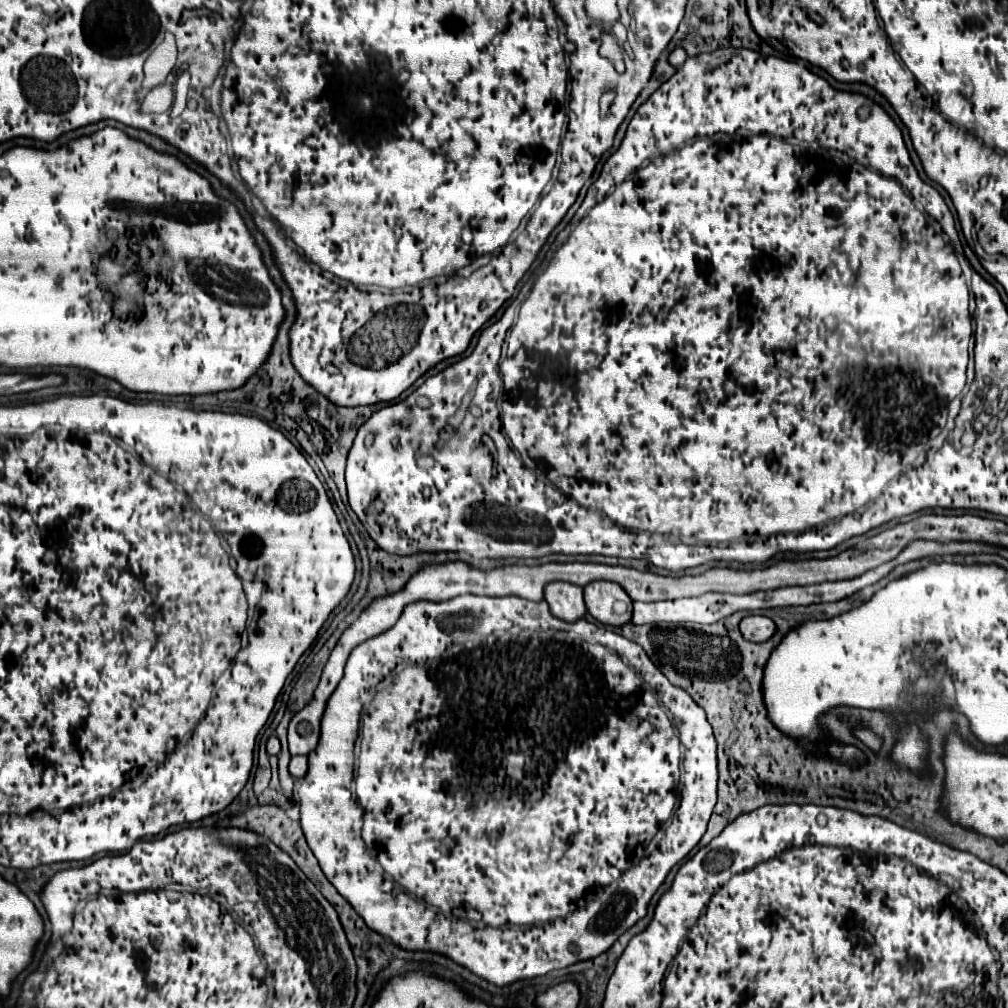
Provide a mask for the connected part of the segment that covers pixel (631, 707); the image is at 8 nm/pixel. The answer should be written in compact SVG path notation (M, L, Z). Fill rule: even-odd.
M460 595L460 597L454 597L454 599L448 599L448 601L440 601L440 603L432 603L432 601L416 601L416 603L410 603L410 605L406 605L406 607L404 607L404 611L402 611L402 615L400 615L400 619L398 619L398 621L396 621L396 625L394 625L394 627L390 627L390 629L388 629L388 631L384 631L384 633L380 633L380 635L376 635L376 637L370 637L370 639L366 639L366 641L364 641L364 643L360 643L360 645L358 645L358 647L356 647L356 649L354 649L354 651L352 651L352 653L350 653L350 657L348 657L348 663L346 663L346 669L344 669L344 677L342 677L342 681L340 681L340 685L338 685L338 687L336 687L336 691L334 691L334 693L332 693L332 697L330 697L330 699L328 699L328 705L326 705L326 711L324 711L324 717L322 717L322 725L320 725L320 741L318 741L318 747L316 747L316 749L314 749L314 751L312 751L312 753L310 753L310 755L308 755L308 773L306 773L306 777L304 777L304 779L302 779L302 783L300 783L300 789L298 789L298 807L300 807L300 821L302 821L302 831L304 831L304 835L306 835L306 841L308 841L308 845L310 845L310 849L312 849L312 853L314 853L314 855L316 855L316 859L318 859L318 863L320 863L320 867L322 867L322 871L324 871L324 875L326 875L326 879L328 879L328 881L330 881L330 883L332 883L332 885L334 885L334 887L336 887L336 891L338 891L338 893L340 893L340 895L342 895L342 897L344 897L344 899L348 899L348 903L350 903L350 905L352 905L352 907L354 907L354 911L356 911L356 913L358 913L358 915L360 915L360 917L362 917L362 919L364 919L364 923L366 923L366 925L368 925L368 927L370 927L370 929L372 929L372 931L376 931L376 933L380 933L380 935L384 935L384 937L388 937L388 939L390 939L390 941L392 941L392 943L394 943L394 945L398 945L398 947L400 947L400 949L406 949L406 951L430 951L430 953L440 953L440 955L444 955L444 957L450 957L450 959L452 959L452 961L454 961L454 963L458 963L458 965L462 965L462 967L466 967L466 969L468 969L468 971L470 971L470 973L474 973L474 975L476 975L476 977L482 977L482 979L486 979L486 981L488 981L488 983L492 983L492 985L498 985L498 987L506 987L506 985L510 985L510 983L516 983L516 981L522 981L522 979L534 979L534 977L544 977L544 975L548 975L548 973L550 973L550 971L560 971L560 969L566 969L566 967L570 967L570 965L574 965L574 963L578 963L578 961L588 961L588 959L594 959L594 957L598 957L598 955L602 955L602 953L606 953L606 951L608 951L608 949L610 949L610 947L612 947L612 943L616 943L616 939L618 939L618 937L620 937L620 935L622 935L622 933L624 933L624 931L628 931L628 929L630 929L630 927L632 927L632 925L636 925L636 923L638 923L638 921L640 921L640 919L642 919L642 917L646 917L646 913L648 913L648 903L650 903L650 899L652 899L652 895L654 895L654 893L656 893L656 891L658 891L658 887L660 887L660 885L662 885L662 883L664 883L664 879L666 879L666 875L668 875L668 873L670 873L670 869L672 869L672 867L674 867L674 865L676 865L676 863L678 863L678 861L682 861L682 859L684 859L684 857L686 857L686 855L688 855L688 853L690 853L690 851L692 851L692 849L694 849L694 847L696 847L696 845L698 845L698 841L700 841L700 839L702 839L702 835L704 835L704 833L706 833L706 827L708 827L708 821L710 821L710 815L712 815L712 811L714 811L714 805L716 805L716 797L718 797L718 793L716 793L716 791L718 791L718 789L716 789L716 787L718 787L718 759L716 759L716 739L714 739L714 733L712 733L712 727L710 727L710 723L708 723L708 719L706 719L706 713L704 713L704 709L702 709L702 707L700 707L700 705L698 705L698 703L696 703L696 701L692 701L692 697L690 697L690 695L689 695L689 694L688 694L688 693L687 693L687 692L686 692L686 691L684 691L684 689L681 689L681 688L679 688L679 687L677 687L677 686L674 686L674 685L670 685L670 683L668 683L668 679L666 679L666 675L664 675L664 673L660 673L660 671L658 671L658 669L656 669L656 667L654 667L654 663L652 663L652 661L650 661L650 659L648 659L648 655L646 655L646 651L644 651L644 649L642 649L642 647L640 647L640 645L638 645L638 643L634 643L634 641L628 641L628 639L626 639L626 637L622 637L622 635L616 635L616 633L614 633L614 631L611 631L611 630L609 630L609 629L607 629L607 628L606 628L606 627L604 627L604 626L598 626L598 625L596 625L596 624L595 624L595 623L592 623L592 622L589 622L589 621L588 621L588 620L586 620L586 619L585 619L585 618L581 618L581 619L578 619L578 621L576 621L576 627L574 627L574 631L576 631L576 635L582 635L582 637L592 637L592 639L588 639L588 643L596 643L596 645L594 645L594 651L596 651L596 653L602 653L602 657L600 657L600 659L602 659L602 663L600 663L600 667L598 667L598 665L596 665L596 663L594 663L594 669L592 669L592 671L588 671L588 675L586 675L586 673L580 673L580 675L578 675L578 673L576 673L576 671L578 671L578 667L580 667L580 655L582 655L582 645L580 645L580 647L574 647L574 649L572 649L572 643L566 643L566 641L562 641L562 635L566 635L566 633L562 633L562 631L564 631L564 629L566 629L566 627L562 627L562 625L564 625L564 623L562 623L562 621L560 621L560 619L556 619L556 617L552 617L552 615L548 615L548 611L546 611L546 609L542 609L542 611L540 611L540 613L538 613L538 617L536 617L536 615L534 615L534 617L532 617L532 601L526 601L526 599L522 599L522 597L476 597L476 595ZM388 675L394 675L394 677L392 677L392 681L388 681L388 683L386 683L386 685L384 685L384 687L382 687L382 689L380 689L380 687L378 687L378 685L380 685L380 683L382 683L382 681L384 681L384 679L386 679L386 677L388 677ZM644 681L646 681L646 683L648 683L648 685L650 685L650 689L652 689L652 691L654 691L654 693L656 693L656 695L652 695L652 691L644 691L644 687L642 687L642 683L644 683ZM360 725L362 725L362 743L360 743L360 755L358 755L358 767L356 767L356 775L354 775L354 743L356 743L356 731L358 731L358 729L360 729ZM566 729L570 729L570 733L574 733L574 735L576 735L576 739L574 739L574 741L570 741L570 737L568 737L568 735L566 735ZM680 741L682 741L682 745L684 745L684 747L686 747L686 755L684 755L684 777L682 777L682 795L680 795L680 805L678 805L678 809L676 809L676 801L678 801L678 789L680 789ZM414 827L416 827L416 831L418 831L418 827L420 827L420 843L414 843Z

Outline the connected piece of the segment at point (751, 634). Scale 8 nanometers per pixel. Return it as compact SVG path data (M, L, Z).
M748 615L740 621L740 633L748 641L760 643L760 641L772 637L774 631L776 631L774 623L768 617L762 617L762 615Z

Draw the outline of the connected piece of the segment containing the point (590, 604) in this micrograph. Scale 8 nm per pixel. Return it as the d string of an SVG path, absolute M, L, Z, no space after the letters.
M590 581L584 587L588 613L604 625L624 625L632 619L632 599L612 581Z

